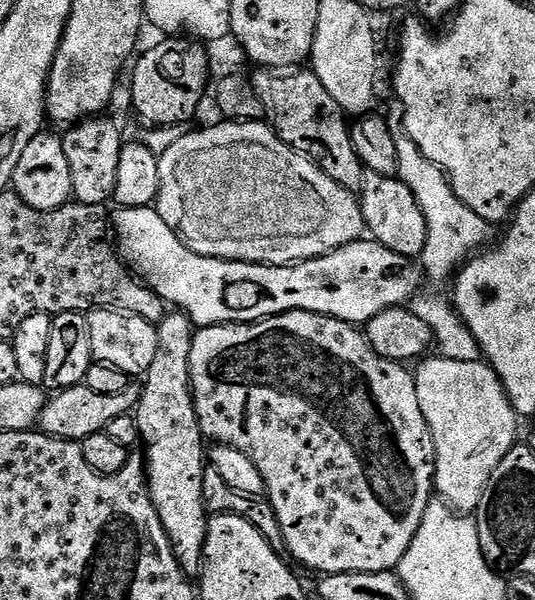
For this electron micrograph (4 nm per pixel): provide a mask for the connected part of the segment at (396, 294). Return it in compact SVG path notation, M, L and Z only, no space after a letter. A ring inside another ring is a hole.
M149 206L118 207L110 215L109 222L113 227L118 253L127 269L140 282L150 286L164 303L171 305L172 302L175 305L172 307L186 314L199 328L221 326L224 322L260 322L263 318L288 314L290 310L308 310L342 322L365 324L385 308L407 306L420 293L419 285L425 282L422 269L413 264L412 259L397 252L389 252L389 248L374 240L351 242L348 246L337 248L320 258L311 258L308 262L289 266L262 266L256 262L230 262L224 258L210 258L193 252L171 231L169 224L161 220L159 211Z

